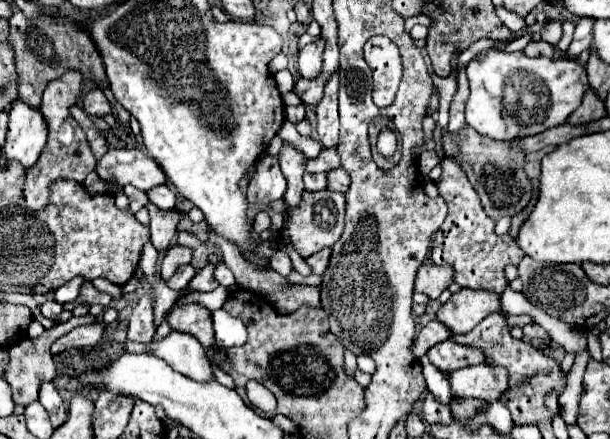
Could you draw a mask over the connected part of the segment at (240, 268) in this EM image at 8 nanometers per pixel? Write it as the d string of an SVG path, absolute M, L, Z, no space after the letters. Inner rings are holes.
M209 232L209 240L215 242L219 248L221 248L221 260L225 262L225 266L233 272L235 276L235 284L239 288L245 288L245 290L251 290L251 292L257 292L261 296L267 296L267 298L275 298L275 300L269 300L273 306L279 308L279 312L293 312L295 308L299 308L301 304L311 304L311 306L319 306L319 286L301 286L301 284L289 284L281 274L277 274L275 270L267 268L267 270L261 270L257 266L253 266L251 262L247 262L239 250L229 244L227 240L223 238L217 238L213 232Z

